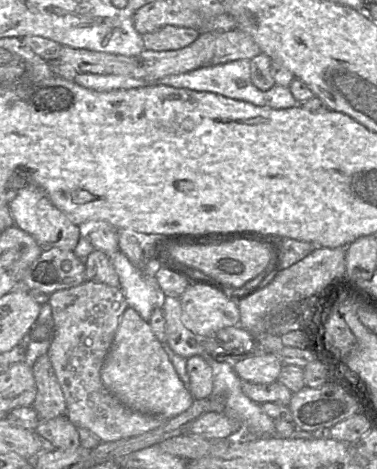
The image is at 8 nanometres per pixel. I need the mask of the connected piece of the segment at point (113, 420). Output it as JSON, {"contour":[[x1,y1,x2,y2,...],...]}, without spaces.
{"contour":[[86,280,78,286,53,292,48,302,52,308,54,335,47,355,63,391,67,406,66,416,71,423,76,428,92,431,101,442,115,442,141,435,164,424,167,419,136,412,126,407,101,380,101,368,113,342,120,318,128,307,122,289]]}

